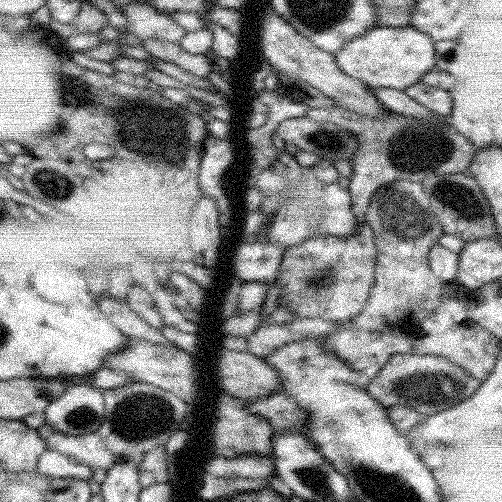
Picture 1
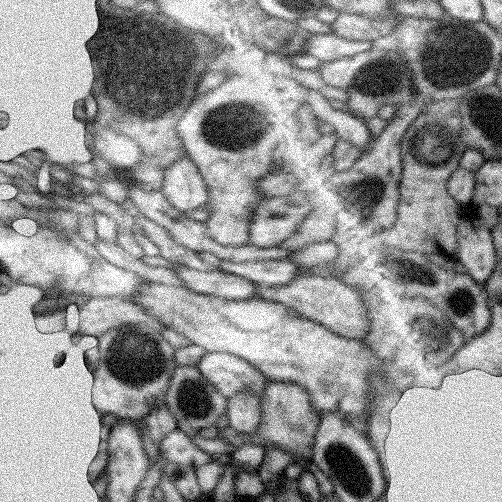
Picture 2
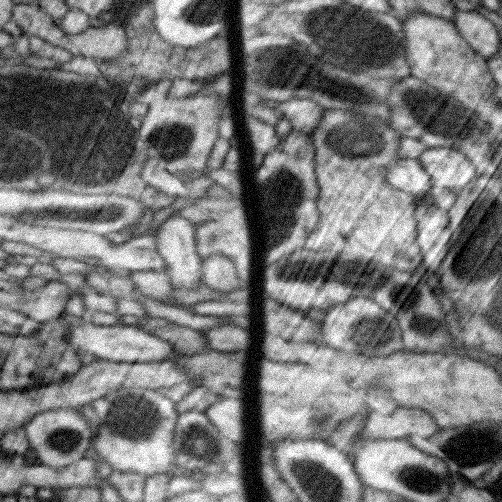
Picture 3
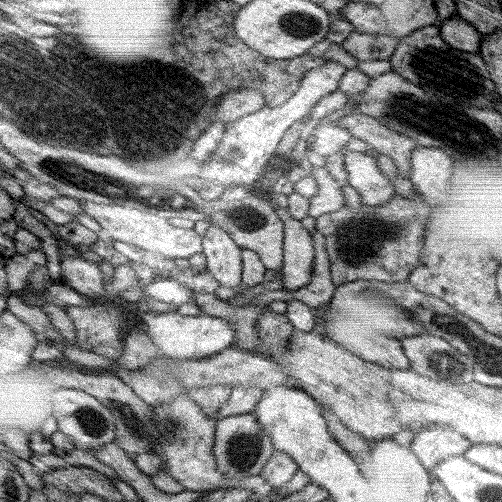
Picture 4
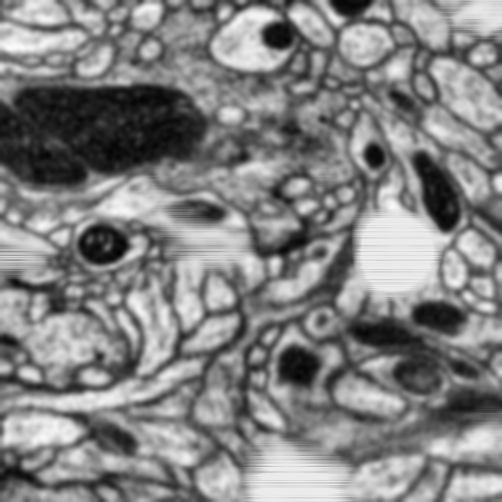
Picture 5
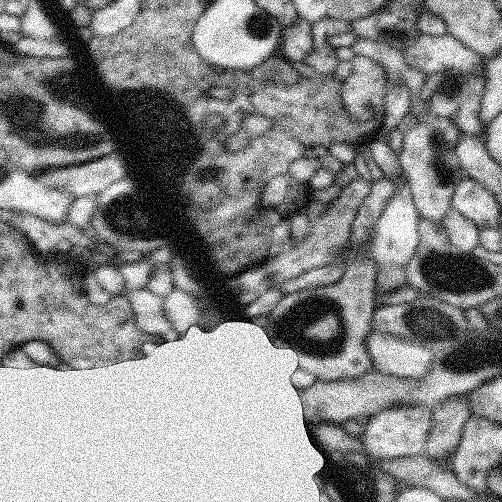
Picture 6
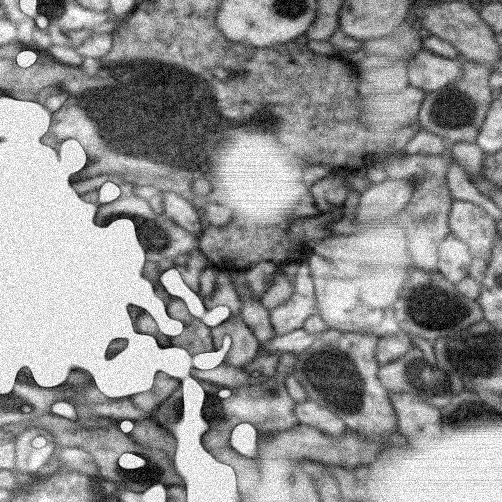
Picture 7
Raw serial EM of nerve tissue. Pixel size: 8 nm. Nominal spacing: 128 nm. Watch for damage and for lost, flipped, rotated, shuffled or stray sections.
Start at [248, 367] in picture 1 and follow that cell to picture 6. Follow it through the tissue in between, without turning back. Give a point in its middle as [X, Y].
[401, 358]

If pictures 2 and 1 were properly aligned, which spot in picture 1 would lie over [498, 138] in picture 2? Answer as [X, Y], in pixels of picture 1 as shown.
[476, 222]

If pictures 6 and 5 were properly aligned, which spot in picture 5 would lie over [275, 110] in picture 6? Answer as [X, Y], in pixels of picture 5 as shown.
[294, 112]

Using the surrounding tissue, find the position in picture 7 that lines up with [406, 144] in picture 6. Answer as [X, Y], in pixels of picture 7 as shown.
[407, 162]

